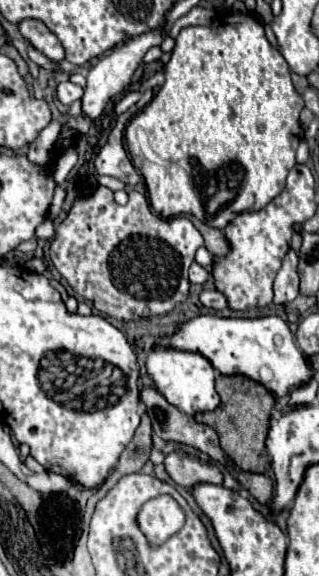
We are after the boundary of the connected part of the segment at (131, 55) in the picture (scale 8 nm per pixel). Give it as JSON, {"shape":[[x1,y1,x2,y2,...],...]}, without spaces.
{"shape":[[157,29,157,31,149,31,149,33,141,35,141,37,129,39,129,43,125,43,125,45,121,45,121,47,115,47,111,55,101,57,101,59,97,61,97,65,95,65,95,67,89,71,89,75,87,75,85,95,81,97,81,115,89,117,89,119,93,119,93,121,101,119,103,113,105,113,105,109,107,109,107,105,109,105,109,101,111,101,113,97,121,95,121,93,129,87,131,75,133,75,133,71,137,69,137,65,143,61,143,55,147,53,147,49,151,49,153,45,159,45,161,41,163,41,163,35,161,35,159,29]]}

